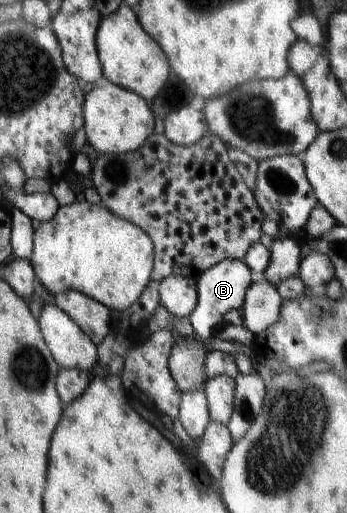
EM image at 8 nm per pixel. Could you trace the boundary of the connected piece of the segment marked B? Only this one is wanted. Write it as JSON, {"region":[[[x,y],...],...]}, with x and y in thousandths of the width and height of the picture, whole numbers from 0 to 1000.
{"region":[[[640,505],[571,540],[565,546],[568,598],[556,602],[556,610],[542,620],[565,657],[579,669],[594,669],[605,659],[620,659],[620,645],[631,645],[648,632],[648,612],[657,606],[695,610],[712,563],[718,563],[729,542],[735,538],[715,517],[703,509],[674,505]]]}

